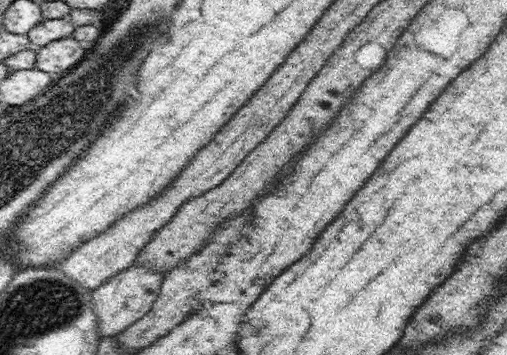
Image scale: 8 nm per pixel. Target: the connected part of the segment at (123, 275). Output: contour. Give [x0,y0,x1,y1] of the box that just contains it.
[92,265,162,337]

